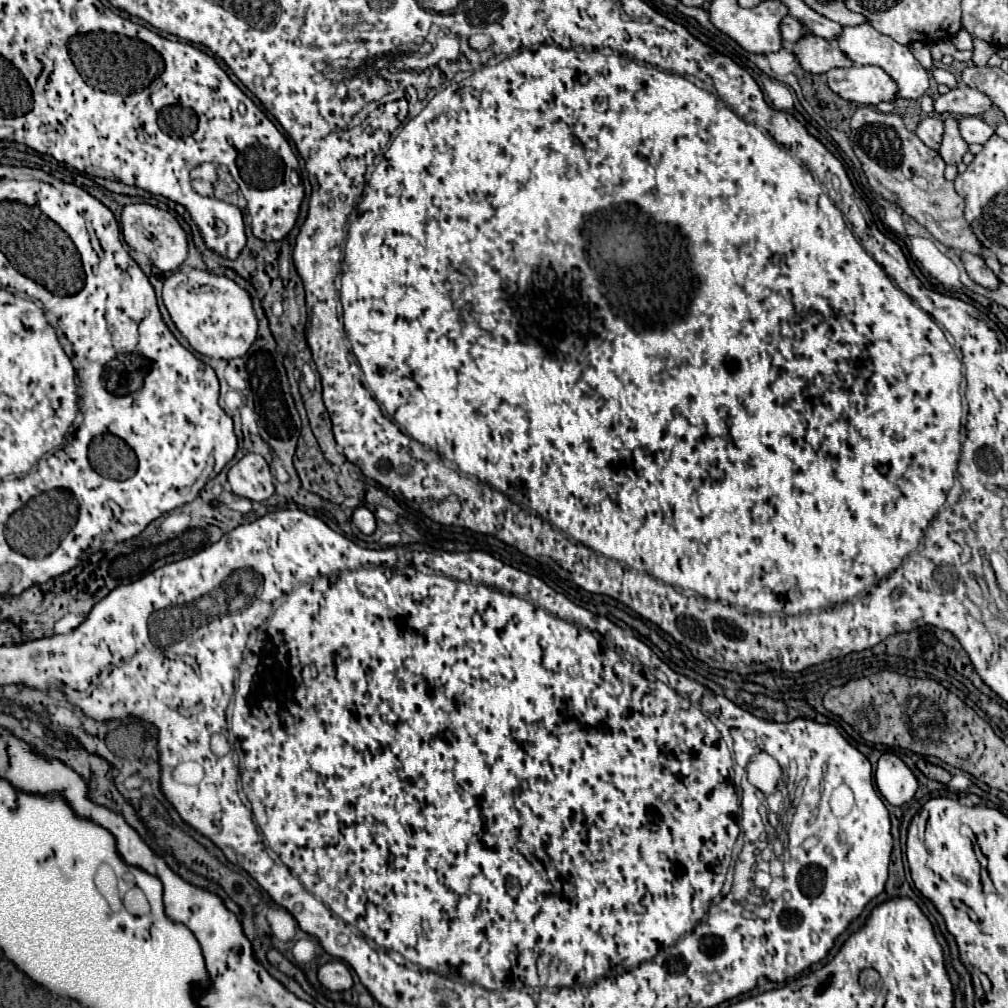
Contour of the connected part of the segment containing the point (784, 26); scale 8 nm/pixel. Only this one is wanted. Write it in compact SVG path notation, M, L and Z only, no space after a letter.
M787 15L781 21L781 33L787 43L797 43L805 35L805 27L803 23L799 23L799 19L795 19L793 15Z

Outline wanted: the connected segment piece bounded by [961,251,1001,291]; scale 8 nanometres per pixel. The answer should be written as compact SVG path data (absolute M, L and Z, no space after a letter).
M963 251L963 253L961 253L961 261L963 261L963 265L965 265L967 275L969 275L977 285L981 285L981 287L985 287L985 289L991 289L991 291L993 291L995 287L999 287L1001 281L999 281L997 275L985 265L985 261L983 261L981 257Z

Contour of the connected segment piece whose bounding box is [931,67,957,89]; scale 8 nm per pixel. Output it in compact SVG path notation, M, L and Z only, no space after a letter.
M935 67L931 73L933 73L933 77L935 77L935 81L937 81L937 83L945 83L949 89L957 87L957 81L955 81L955 77L953 77L953 75L951 75L947 69Z

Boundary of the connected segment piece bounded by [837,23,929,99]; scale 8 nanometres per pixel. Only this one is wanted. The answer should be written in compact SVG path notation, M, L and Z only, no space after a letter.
M869 23L857 27L843 27L843 33L837 37L839 49L855 63L855 65L877 65L891 75L891 79L899 85L899 97L903 99L919 99L929 89L929 73L923 65L913 57L909 47L893 41L887 35L875 31Z

